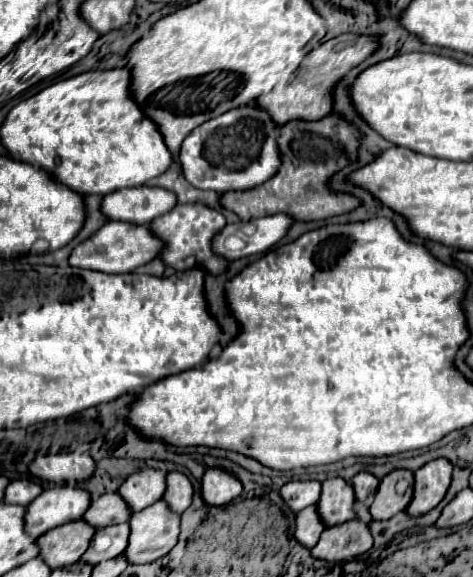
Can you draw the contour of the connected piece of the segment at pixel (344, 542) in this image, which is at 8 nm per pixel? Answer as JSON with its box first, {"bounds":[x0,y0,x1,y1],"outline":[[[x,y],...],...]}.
{"bounds":[312,519,372,561],"outline":[[[350,519],[322,531],[320,541],[312,549],[312,557],[324,561],[350,561],[372,549],[372,535],[366,523]]]}

